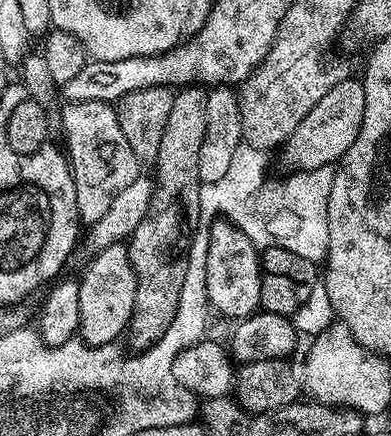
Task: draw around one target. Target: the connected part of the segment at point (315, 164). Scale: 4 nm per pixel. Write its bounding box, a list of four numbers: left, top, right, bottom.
[284,77,364,170]

